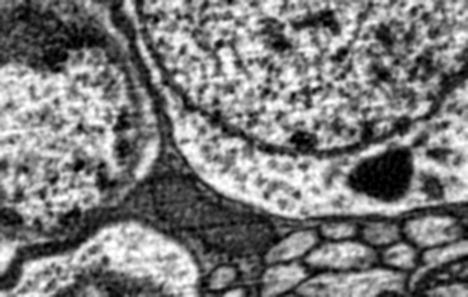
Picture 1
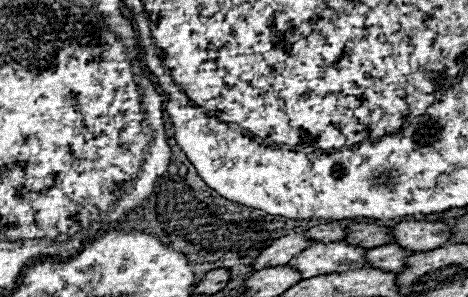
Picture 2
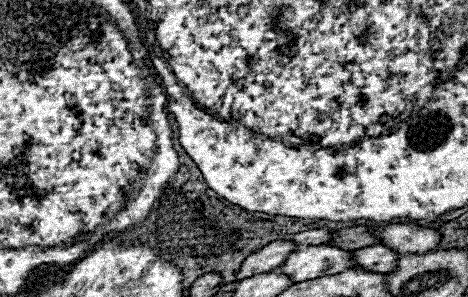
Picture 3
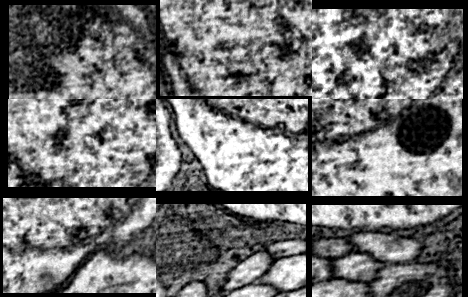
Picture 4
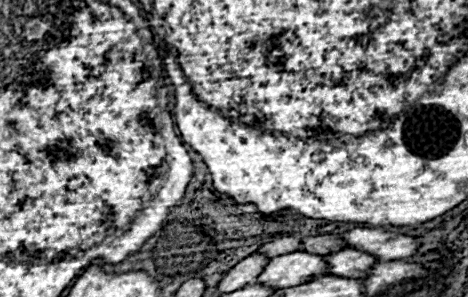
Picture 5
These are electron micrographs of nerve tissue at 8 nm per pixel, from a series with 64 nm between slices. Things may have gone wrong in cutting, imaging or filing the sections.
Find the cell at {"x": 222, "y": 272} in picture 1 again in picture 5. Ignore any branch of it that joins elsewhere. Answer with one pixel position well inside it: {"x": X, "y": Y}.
{"x": 189, "y": 294}

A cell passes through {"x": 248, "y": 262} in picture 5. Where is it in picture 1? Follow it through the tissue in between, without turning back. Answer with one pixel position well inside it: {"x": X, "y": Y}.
{"x": 297, "y": 244}

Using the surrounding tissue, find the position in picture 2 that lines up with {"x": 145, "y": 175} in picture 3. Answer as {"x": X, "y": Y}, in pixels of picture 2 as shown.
{"x": 145, "y": 175}

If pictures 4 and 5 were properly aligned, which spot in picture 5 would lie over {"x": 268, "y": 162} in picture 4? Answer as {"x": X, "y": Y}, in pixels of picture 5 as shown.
{"x": 272, "y": 169}

